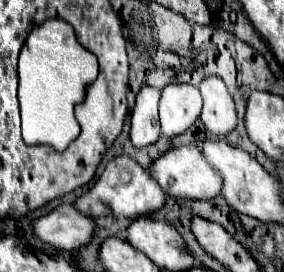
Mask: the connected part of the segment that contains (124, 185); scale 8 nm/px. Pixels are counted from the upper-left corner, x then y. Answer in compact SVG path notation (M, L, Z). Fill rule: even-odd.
M121 154L105 166L105 170L97 178L97 182L75 204L81 212L85 212L93 218L109 218L109 216L113 216L113 218L137 218L143 214L157 212L163 208L169 194L161 192L161 186L149 174L151 174L149 168L143 168L131 156Z

